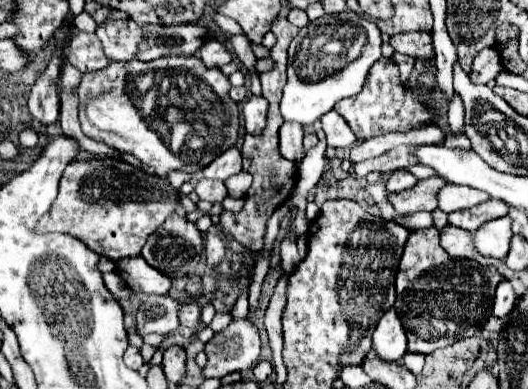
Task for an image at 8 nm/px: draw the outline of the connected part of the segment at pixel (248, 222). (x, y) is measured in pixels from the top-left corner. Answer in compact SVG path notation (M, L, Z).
M277 17L271 29L277 37L275 47L271 49L271 59L275 61L275 69L269 73L261 73L261 85L263 85L263 97L269 101L269 115L267 115L267 127L265 133L261 133L259 137L253 135L245 135L245 143L243 143L243 171L253 175L253 183L245 195L245 207L241 213L229 213L223 211L219 215L219 225L223 229L223 233L231 235L235 241L239 241L241 245L247 245L251 249L261 249L263 247L263 233L265 233L265 223L271 217L271 213L289 199L291 189L295 187L297 181L297 167L295 163L287 161L285 157L281 157L279 153L279 139L277 139L277 131L283 125L283 117L279 113L279 101L281 101L281 91L283 85L287 81L285 75L285 67L287 67L287 47L293 41L293 37L297 35L297 27L293 27L285 17Z

